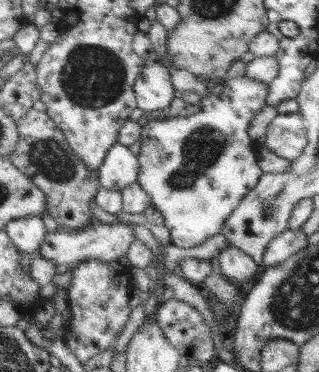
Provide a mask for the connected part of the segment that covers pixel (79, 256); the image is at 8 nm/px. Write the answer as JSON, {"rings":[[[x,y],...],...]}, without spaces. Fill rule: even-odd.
{"rings":[[[117,221],[116,224],[100,223],[80,231],[58,229],[47,234],[46,240],[41,244],[39,254],[58,264],[74,266],[86,259],[98,259],[104,262],[117,261],[125,256],[130,242],[134,240],[129,224]]]}

